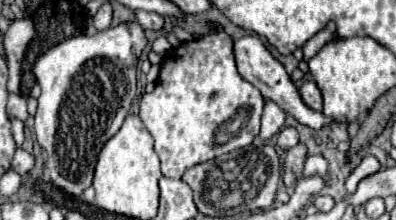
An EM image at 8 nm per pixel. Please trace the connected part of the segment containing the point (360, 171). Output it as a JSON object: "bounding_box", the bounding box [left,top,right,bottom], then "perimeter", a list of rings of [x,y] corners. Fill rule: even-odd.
{"bounding_box":[346,155,380,191],"perimeter":[[[366,155],[360,165],[350,173],[350,177],[346,179],[346,191],[354,191],[356,183],[360,183],[360,179],[364,179],[364,175],[372,175],[372,171],[378,171],[380,163],[374,155]]]}

